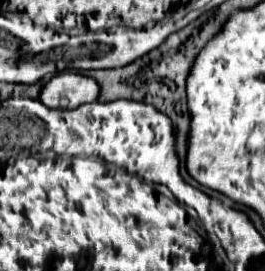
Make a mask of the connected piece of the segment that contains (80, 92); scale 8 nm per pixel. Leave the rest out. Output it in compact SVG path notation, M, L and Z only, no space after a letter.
M58 73L40 91L40 101L48 107L76 109L84 103L98 101L100 85L96 79L78 73Z

